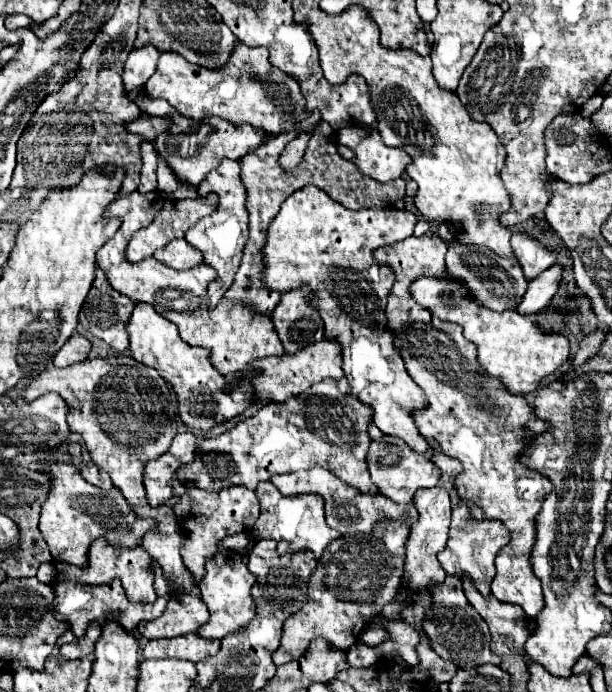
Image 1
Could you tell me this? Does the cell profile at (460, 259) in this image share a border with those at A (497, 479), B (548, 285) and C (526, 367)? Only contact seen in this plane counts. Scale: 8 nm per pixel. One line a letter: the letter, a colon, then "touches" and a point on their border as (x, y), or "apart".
A: touches (445, 263)
B: touches (523, 295)
C: touches (466, 286)

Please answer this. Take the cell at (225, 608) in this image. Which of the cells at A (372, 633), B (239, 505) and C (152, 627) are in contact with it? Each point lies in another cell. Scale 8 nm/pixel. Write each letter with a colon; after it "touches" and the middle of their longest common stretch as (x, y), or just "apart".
A: apart
B: touches (205, 567)
C: touches (208, 612)

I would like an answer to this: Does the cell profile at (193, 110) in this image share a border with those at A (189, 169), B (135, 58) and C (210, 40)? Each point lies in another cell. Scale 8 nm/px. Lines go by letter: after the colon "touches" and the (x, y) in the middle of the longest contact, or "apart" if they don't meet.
A: touches (223, 119)
B: touches (153, 72)
C: touches (198, 63)

